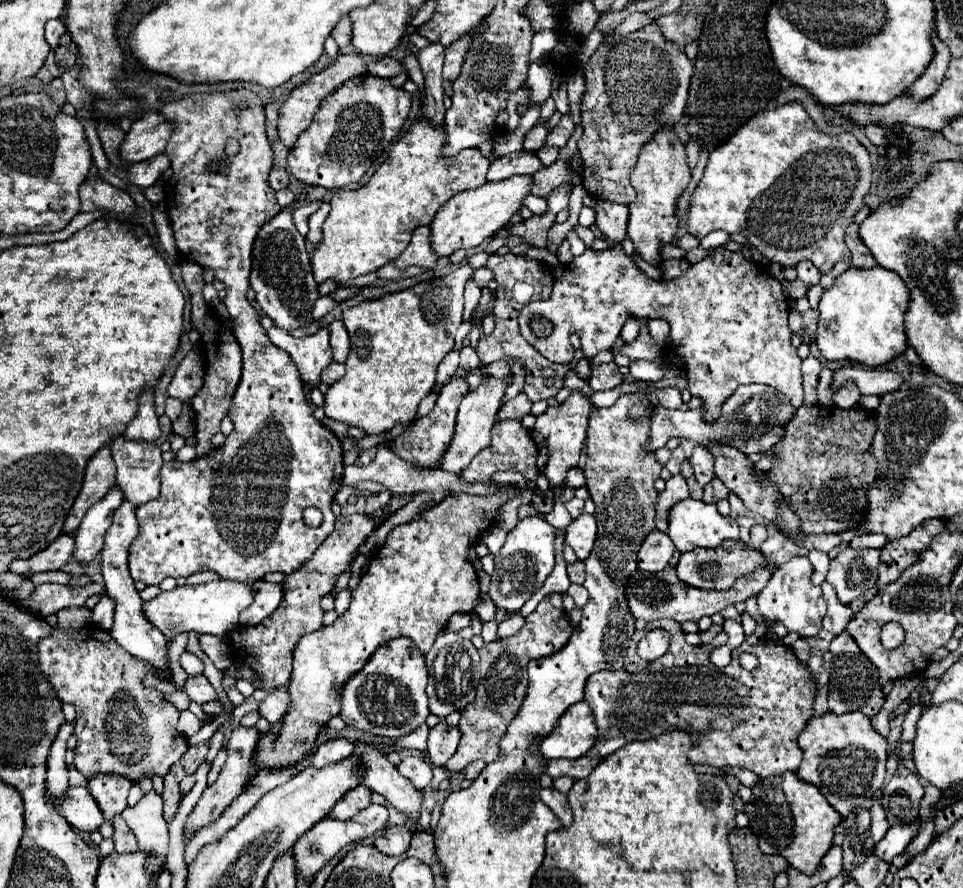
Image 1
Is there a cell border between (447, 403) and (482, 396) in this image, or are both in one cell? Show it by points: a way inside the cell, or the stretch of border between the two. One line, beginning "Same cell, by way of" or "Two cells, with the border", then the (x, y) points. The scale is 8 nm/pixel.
Two cells, with the border (440, 469), (444, 456), (447, 454), (448, 448), (452, 443), (452, 438), (454, 438), (457, 411), (464, 396), (470, 391)

